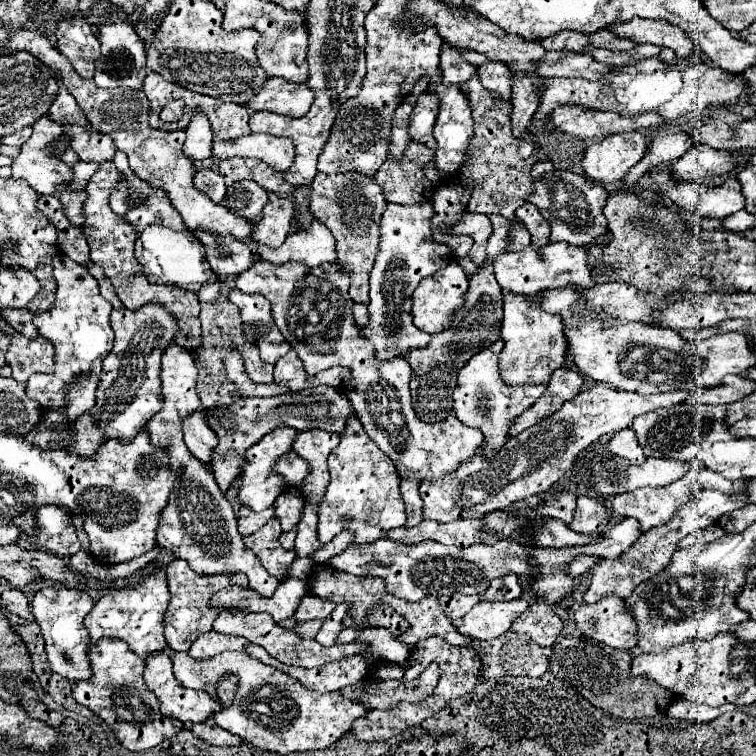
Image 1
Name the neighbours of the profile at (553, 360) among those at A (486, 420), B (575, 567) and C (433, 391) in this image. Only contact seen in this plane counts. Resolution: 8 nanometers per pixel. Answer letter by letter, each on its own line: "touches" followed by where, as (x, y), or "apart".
A: touches (502, 377)
B: apart
C: touches (502, 314)

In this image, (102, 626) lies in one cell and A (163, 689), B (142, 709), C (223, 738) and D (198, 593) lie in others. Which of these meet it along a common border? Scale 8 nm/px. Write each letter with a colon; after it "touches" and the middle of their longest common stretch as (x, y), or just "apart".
A: touches (152, 653)
B: touches (124, 642)
C: apart
D: touches (166, 607)

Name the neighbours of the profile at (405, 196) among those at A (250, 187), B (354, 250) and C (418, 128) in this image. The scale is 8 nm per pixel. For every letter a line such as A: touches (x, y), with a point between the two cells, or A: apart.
A: apart
B: touches (382, 189)
C: touches (424, 144)

